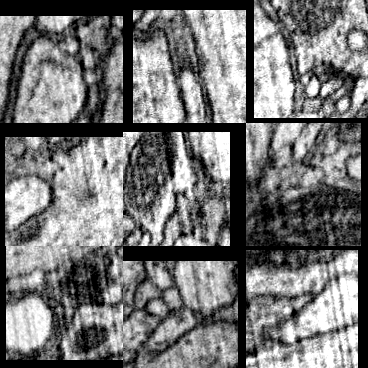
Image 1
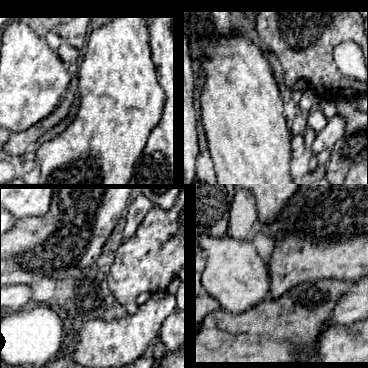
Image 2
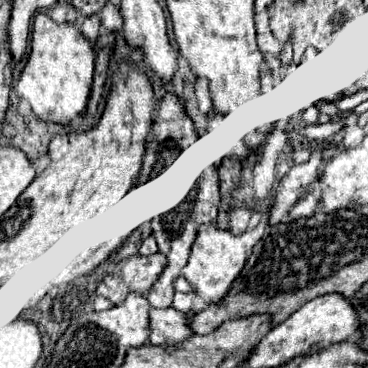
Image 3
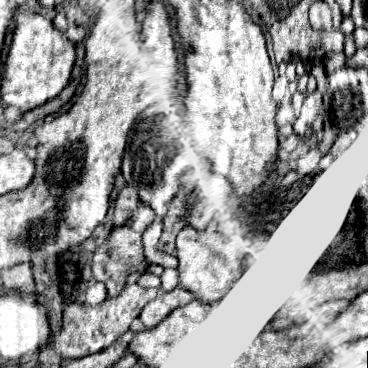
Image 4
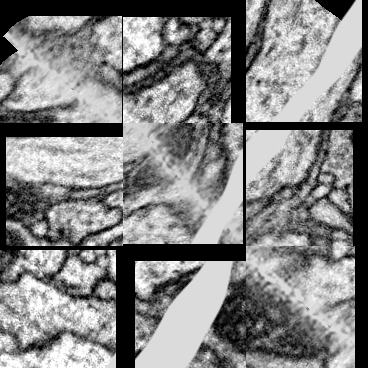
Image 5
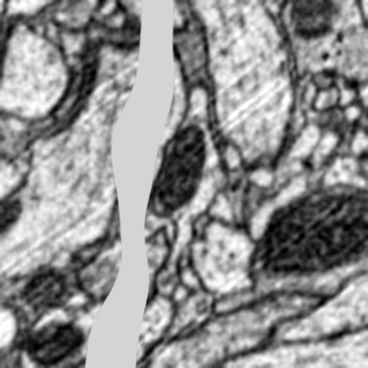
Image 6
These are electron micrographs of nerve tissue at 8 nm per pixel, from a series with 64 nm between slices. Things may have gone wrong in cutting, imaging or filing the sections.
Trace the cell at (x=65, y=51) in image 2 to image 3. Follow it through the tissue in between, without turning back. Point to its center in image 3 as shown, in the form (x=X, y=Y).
(x=90, y=27)

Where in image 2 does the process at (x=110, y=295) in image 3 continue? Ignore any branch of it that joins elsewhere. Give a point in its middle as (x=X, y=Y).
(x=149, y=263)

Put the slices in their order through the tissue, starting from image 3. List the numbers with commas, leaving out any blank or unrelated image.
3, 5, 6, 1, 4, 2

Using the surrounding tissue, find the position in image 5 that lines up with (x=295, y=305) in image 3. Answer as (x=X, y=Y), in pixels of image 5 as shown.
(x=231, y=367)

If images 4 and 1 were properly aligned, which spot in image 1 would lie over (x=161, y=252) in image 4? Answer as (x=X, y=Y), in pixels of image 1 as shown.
(x=163, y=274)

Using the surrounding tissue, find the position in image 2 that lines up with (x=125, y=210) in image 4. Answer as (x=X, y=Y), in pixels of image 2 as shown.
(x=138, y=224)

